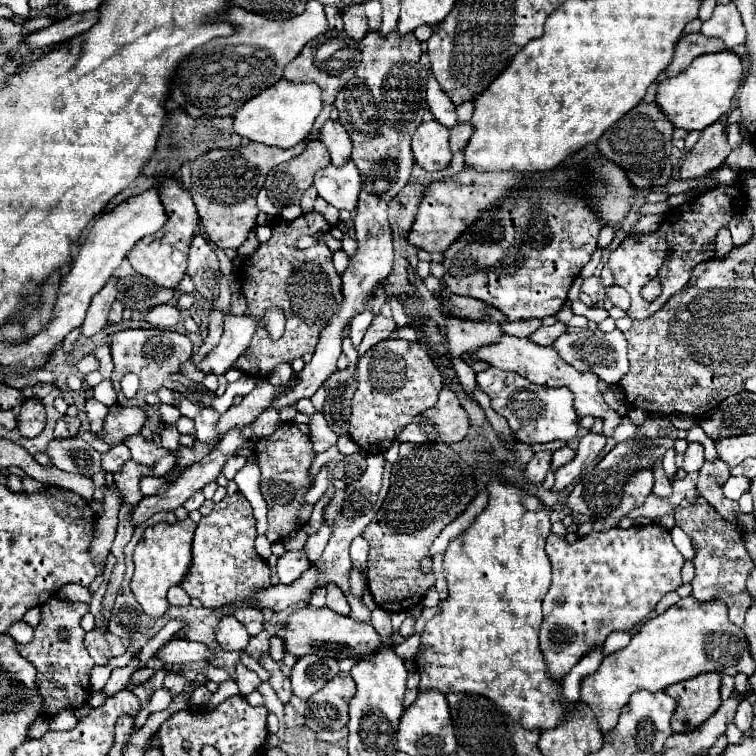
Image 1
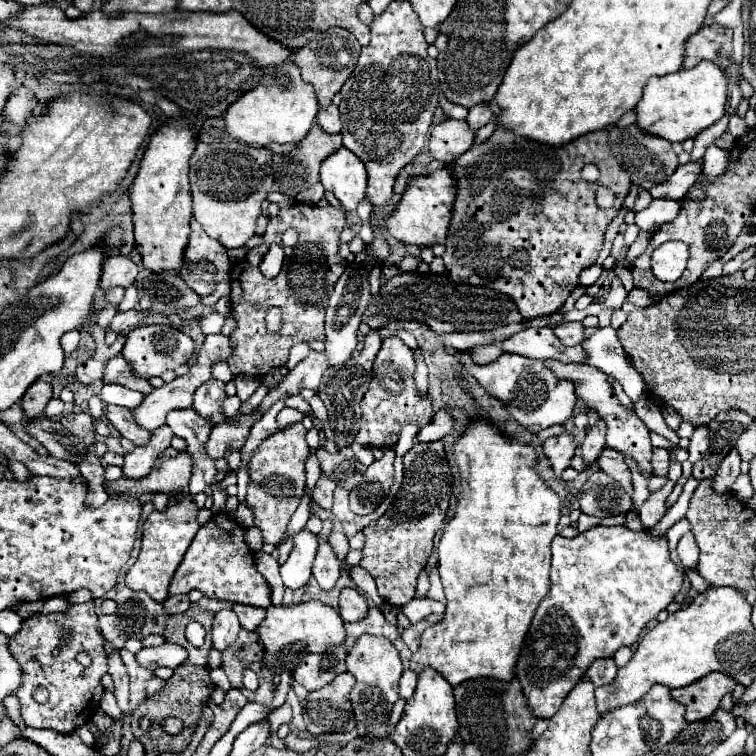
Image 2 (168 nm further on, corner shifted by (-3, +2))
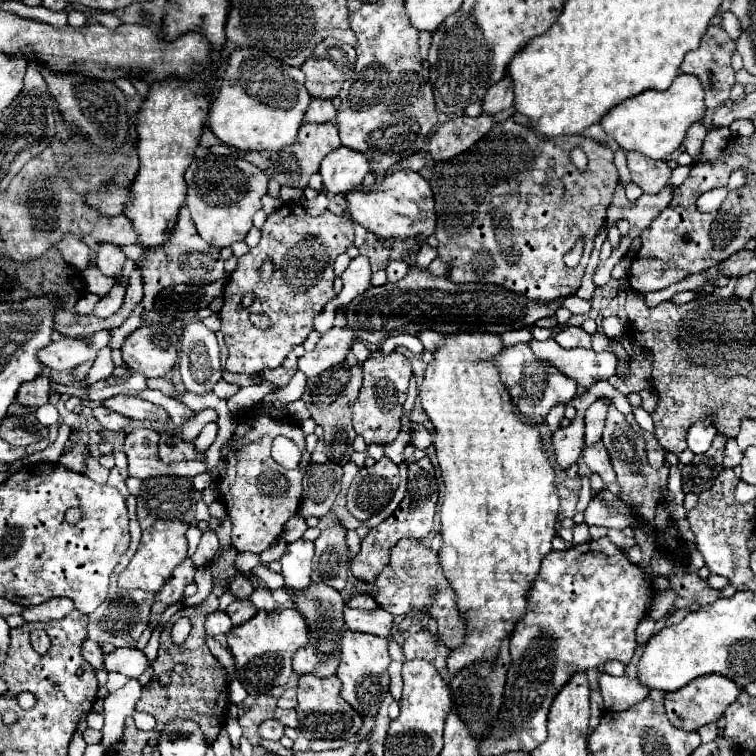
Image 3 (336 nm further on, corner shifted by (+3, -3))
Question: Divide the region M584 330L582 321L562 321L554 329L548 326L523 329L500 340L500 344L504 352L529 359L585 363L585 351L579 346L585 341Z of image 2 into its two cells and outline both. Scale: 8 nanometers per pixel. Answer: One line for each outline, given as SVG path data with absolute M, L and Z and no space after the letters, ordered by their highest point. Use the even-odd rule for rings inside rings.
M562 321L562 323L555 326L553 329L554 335L558 337L561 345L571 347L579 346L585 341L585 327L582 321Z
M526 328L500 340L504 352L521 354L525 358L544 361L585 363L585 351L581 346L561 345L552 328Z

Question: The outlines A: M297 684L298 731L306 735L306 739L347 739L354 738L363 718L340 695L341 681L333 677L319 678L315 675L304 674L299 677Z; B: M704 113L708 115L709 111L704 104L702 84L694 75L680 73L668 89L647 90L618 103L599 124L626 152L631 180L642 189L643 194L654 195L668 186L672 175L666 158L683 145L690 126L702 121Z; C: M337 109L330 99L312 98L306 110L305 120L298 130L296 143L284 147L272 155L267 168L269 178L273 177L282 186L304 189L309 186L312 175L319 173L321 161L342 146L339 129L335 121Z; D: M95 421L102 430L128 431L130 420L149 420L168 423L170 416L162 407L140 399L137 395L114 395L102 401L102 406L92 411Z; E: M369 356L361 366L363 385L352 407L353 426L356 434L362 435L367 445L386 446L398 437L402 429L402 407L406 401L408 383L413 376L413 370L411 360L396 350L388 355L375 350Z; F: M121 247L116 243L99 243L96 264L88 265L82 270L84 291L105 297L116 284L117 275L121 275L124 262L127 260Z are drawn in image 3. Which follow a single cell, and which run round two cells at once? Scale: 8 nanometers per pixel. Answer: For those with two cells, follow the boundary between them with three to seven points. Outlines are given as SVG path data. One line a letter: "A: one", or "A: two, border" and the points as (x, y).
A: one
B: two, border (626, 152), (634, 150), (651, 158), (665, 160)
C: two, border (334, 120), (314, 123), (304, 121)
D: two, border (101, 406), (106, 406), (112, 411), (119, 412), (129, 420)
E: one
F: two, border (95, 265), (103, 274), (115, 278)

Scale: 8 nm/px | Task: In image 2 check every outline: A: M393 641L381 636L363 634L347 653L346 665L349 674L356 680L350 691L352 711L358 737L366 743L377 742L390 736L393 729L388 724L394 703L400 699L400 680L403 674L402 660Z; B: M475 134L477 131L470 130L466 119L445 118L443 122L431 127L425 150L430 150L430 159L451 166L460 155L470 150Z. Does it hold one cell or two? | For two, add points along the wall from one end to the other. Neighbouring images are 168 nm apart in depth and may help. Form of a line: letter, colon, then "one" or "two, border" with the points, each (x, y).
A: one
B: one

